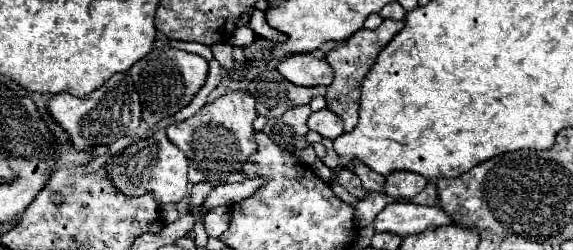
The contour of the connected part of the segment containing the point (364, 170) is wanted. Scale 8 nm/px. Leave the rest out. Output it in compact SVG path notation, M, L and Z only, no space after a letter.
M356 160L352 162L352 170L356 172L356 176L362 180L362 186L364 186L364 190L378 190L378 192L382 192L382 186L384 186L384 176L380 176L378 172L374 172L374 170L370 170L366 164L358 164Z

